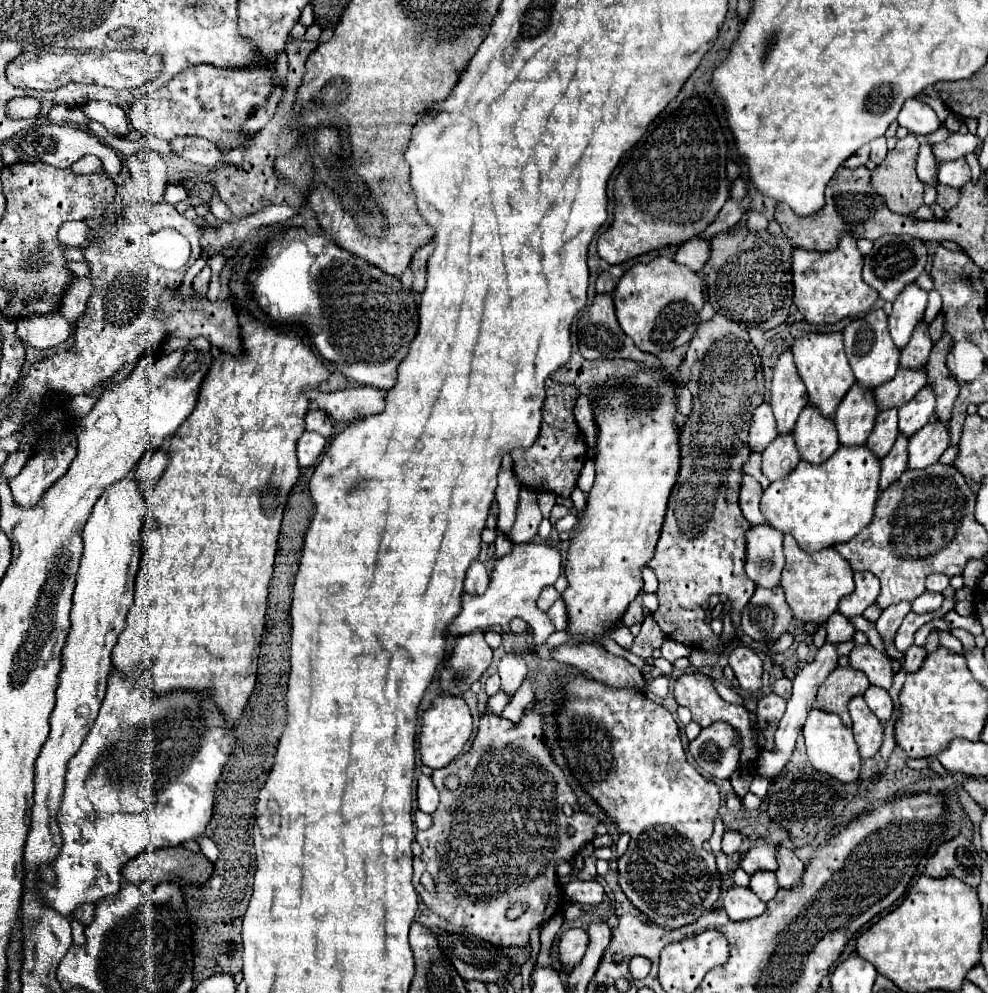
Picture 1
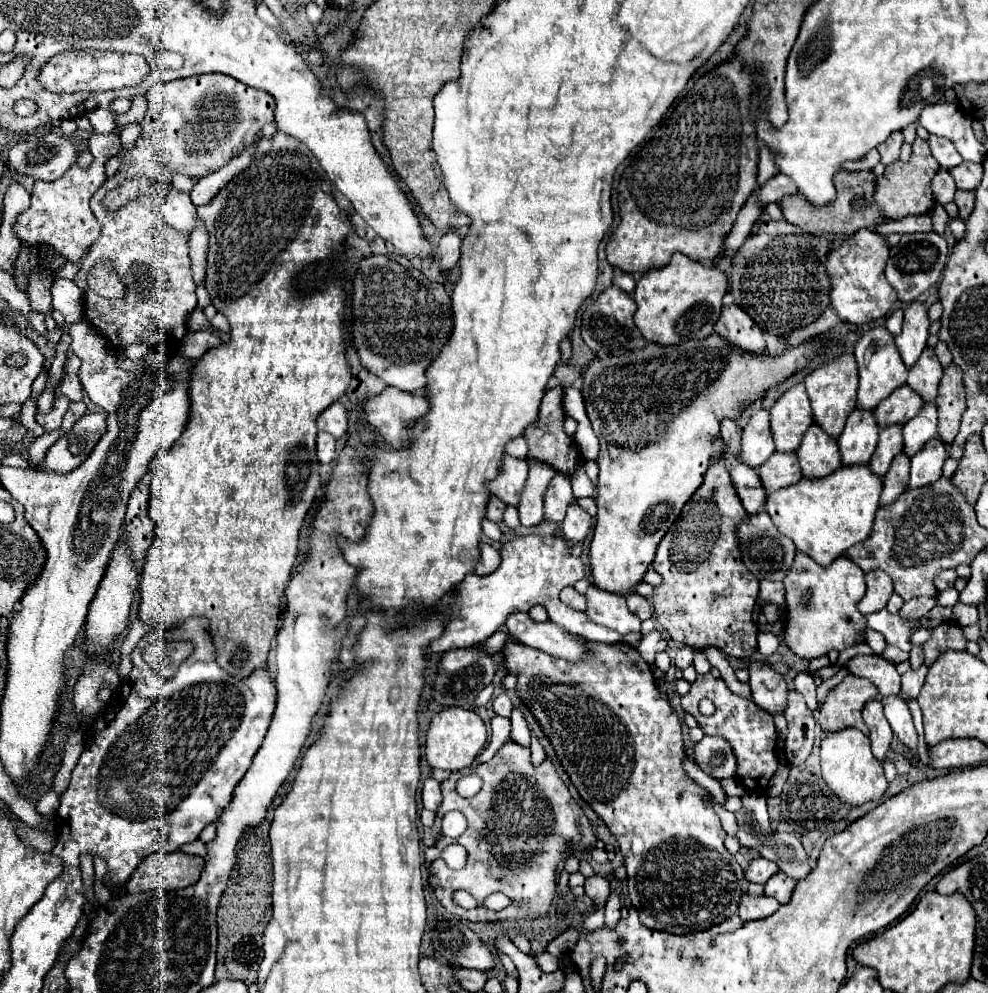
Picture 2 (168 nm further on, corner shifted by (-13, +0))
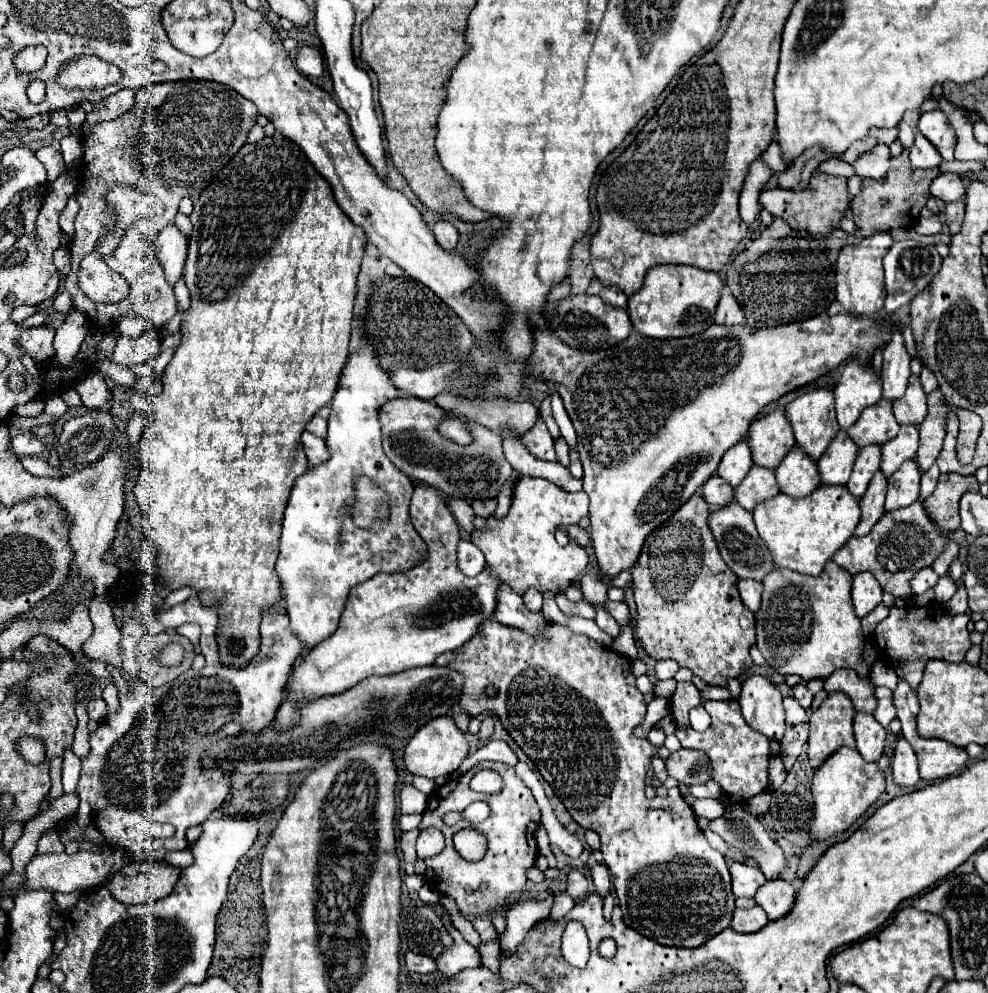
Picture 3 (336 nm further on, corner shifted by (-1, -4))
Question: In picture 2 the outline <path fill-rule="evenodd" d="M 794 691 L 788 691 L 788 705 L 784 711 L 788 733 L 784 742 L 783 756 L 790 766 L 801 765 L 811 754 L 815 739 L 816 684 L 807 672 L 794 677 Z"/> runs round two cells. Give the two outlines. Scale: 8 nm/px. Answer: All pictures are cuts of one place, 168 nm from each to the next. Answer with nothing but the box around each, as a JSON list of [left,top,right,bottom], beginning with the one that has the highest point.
[[794,672,819,713],[783,690,816,766]]

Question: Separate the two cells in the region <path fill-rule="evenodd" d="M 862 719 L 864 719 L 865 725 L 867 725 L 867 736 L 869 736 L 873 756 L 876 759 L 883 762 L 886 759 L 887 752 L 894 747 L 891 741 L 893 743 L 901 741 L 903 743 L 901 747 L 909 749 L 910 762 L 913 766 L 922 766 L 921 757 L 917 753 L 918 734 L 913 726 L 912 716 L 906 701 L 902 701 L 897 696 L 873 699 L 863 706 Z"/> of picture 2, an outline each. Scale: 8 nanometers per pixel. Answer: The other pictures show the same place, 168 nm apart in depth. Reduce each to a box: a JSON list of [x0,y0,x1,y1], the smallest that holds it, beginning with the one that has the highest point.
[[880,696,921,767],[862,698,895,762]]

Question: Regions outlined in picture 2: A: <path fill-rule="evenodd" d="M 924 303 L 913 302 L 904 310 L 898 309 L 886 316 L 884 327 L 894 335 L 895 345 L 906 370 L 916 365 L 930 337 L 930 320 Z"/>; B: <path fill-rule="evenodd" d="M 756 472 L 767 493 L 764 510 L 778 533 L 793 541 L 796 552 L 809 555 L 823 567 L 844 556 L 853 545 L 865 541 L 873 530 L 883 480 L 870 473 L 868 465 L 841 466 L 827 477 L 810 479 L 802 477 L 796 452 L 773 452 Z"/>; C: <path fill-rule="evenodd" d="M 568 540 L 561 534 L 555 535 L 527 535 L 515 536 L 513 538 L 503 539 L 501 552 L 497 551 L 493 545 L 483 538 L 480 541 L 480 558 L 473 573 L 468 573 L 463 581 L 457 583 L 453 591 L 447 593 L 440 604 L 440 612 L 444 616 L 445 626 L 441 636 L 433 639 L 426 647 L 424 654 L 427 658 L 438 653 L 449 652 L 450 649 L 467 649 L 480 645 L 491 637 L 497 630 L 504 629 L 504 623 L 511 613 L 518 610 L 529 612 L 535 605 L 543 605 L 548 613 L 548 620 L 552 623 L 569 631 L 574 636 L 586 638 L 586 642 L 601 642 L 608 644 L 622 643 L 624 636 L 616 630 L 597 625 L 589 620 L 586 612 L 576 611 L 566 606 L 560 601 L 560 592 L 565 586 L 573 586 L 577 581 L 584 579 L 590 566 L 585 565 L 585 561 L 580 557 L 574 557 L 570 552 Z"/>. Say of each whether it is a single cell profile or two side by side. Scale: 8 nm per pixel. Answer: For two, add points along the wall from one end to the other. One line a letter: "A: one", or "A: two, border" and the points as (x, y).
A: two, border (904, 311), (902, 329), (894, 337)
B: two, border (802, 477), (797, 482), (767, 494)
C: two, border (500, 552), (500, 560), (494, 570), (483, 575), (473, 572)

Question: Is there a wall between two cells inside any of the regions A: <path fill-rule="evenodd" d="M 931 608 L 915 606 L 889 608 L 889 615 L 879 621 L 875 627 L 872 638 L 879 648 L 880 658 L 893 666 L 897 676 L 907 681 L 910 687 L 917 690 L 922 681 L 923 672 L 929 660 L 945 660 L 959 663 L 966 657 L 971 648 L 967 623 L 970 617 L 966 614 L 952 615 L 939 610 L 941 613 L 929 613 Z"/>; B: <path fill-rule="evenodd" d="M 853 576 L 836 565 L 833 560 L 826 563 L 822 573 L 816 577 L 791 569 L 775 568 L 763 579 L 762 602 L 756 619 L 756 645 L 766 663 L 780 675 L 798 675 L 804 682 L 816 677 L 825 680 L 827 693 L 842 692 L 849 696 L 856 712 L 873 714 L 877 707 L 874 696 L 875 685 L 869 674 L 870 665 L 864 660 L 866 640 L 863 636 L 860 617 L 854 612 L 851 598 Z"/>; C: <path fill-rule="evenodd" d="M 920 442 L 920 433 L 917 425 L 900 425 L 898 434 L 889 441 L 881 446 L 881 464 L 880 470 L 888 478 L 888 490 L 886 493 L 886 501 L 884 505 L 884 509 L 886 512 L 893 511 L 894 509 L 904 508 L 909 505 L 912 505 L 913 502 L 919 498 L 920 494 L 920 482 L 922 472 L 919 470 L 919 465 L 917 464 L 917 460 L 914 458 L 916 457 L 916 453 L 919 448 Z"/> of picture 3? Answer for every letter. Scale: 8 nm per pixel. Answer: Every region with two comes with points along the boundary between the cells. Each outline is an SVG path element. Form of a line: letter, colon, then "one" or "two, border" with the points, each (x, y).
A: one
B: two, border (867, 675), (859, 675), (852, 668), (842, 667), (833, 670), (824, 678)
C: two, border (913, 458), (906, 459), (887, 477)

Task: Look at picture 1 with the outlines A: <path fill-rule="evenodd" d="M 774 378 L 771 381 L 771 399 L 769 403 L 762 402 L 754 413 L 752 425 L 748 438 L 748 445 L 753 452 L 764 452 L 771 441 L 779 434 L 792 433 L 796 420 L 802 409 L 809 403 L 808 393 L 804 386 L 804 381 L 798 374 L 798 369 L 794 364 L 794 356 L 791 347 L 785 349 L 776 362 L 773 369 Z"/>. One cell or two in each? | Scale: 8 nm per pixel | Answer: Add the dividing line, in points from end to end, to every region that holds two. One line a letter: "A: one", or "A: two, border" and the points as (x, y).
A: two, border (769, 401), (773, 417), (779, 433)

